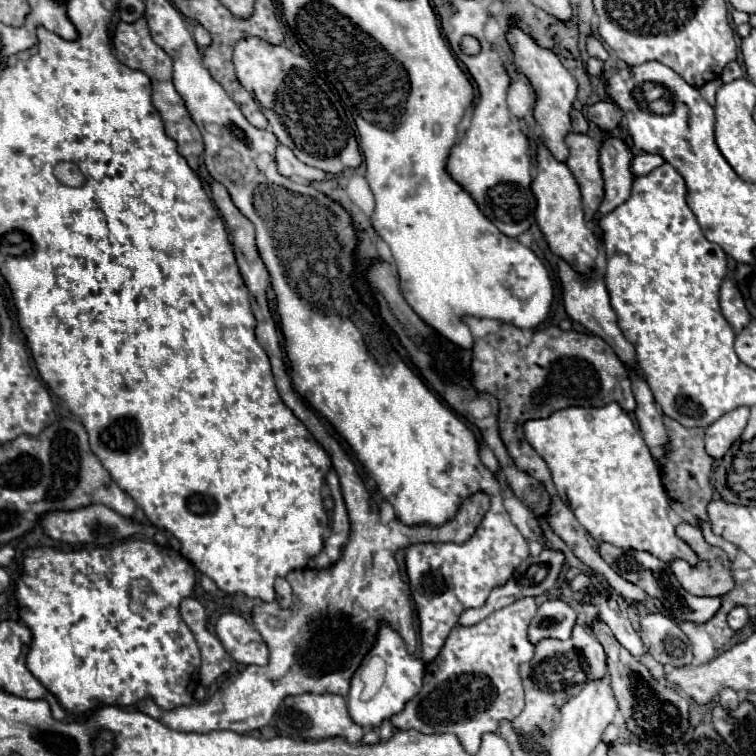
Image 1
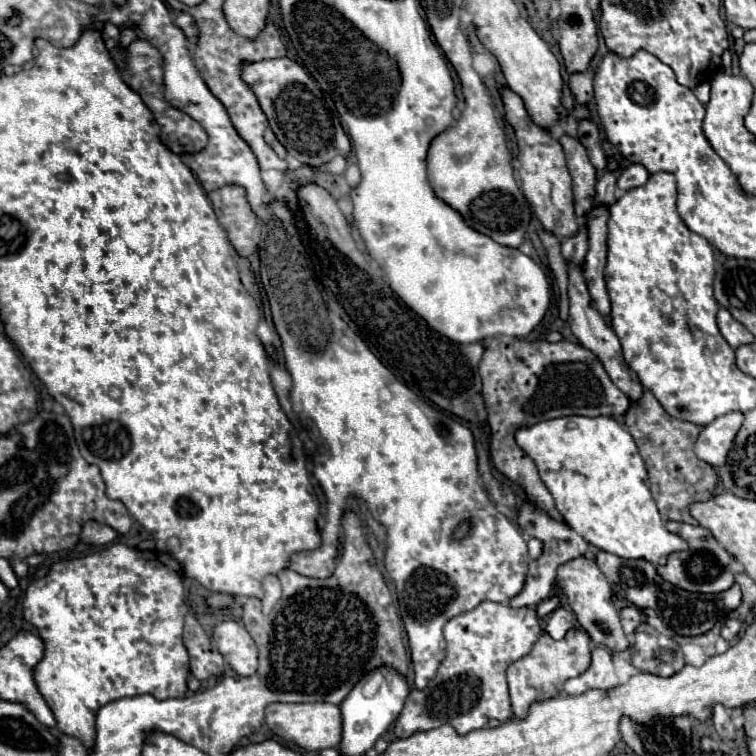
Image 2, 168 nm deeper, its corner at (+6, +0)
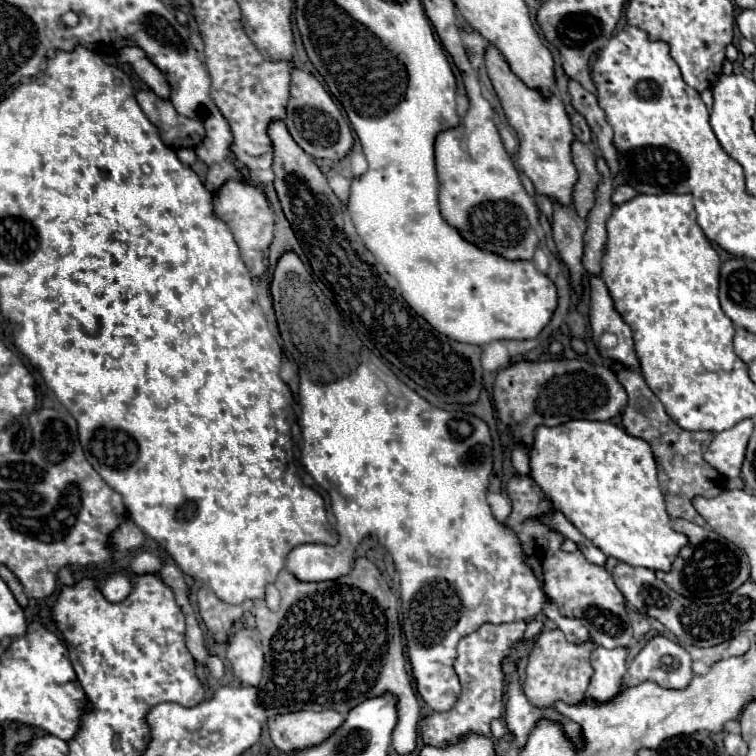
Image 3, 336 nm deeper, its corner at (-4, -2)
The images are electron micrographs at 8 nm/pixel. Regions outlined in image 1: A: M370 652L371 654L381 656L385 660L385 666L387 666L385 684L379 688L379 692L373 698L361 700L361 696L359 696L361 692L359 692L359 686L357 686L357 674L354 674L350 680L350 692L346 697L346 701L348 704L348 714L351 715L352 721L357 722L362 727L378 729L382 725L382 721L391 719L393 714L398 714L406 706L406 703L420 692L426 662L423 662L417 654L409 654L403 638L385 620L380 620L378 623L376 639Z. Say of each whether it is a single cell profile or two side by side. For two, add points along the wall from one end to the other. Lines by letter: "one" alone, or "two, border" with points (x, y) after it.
A: one

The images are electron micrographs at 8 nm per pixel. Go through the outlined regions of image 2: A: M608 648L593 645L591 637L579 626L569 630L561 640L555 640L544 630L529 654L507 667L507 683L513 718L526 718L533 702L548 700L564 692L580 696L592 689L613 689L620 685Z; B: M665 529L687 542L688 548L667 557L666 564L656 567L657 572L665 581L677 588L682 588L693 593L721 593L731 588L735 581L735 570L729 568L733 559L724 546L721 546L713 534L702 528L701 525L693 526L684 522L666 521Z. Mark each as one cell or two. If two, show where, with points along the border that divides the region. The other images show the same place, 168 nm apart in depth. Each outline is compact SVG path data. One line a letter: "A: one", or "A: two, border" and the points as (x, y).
A: two, border (593, 645), (590, 651), (588, 666), (580, 674), (571, 677), (563, 685), (563, 691)
B: one

